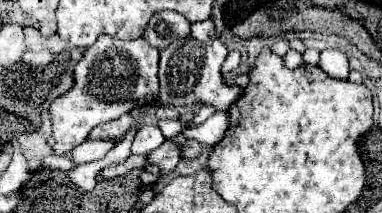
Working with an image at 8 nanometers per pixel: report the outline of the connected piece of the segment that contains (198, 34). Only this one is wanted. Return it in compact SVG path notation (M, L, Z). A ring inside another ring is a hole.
M206 19L196 25L192 25L192 33L184 39L178 39L176 43L170 43L166 49L160 51L160 103L174 103L176 99L182 99L186 107L198 107L198 105L214 105L218 111L228 111L230 105L240 97L240 87L228 87L222 81L222 63L228 55L228 49L224 43L218 41L214 31L214 21Z

